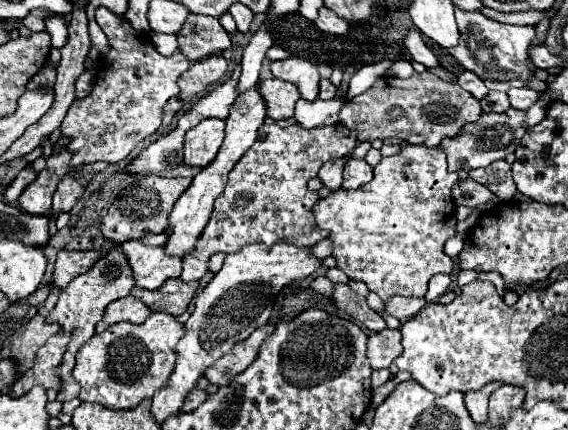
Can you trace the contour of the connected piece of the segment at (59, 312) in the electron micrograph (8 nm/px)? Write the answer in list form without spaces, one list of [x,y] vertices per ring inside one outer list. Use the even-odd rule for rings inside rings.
[[[113,247],[87,273],[77,275],[65,289],[61,289],[57,305],[45,317],[49,323],[59,323],[61,331],[71,333],[71,341],[69,341],[67,351],[63,355],[63,363],[57,367],[57,373],[59,373],[59,379],[61,379],[61,391],[57,395],[59,401],[71,401],[79,395],[79,385],[73,381],[73,375],[71,375],[71,369],[75,365],[75,353],[95,335],[95,323],[101,321],[105,307],[111,301],[129,295],[133,285],[135,285],[135,279],[133,279],[133,273],[131,273],[131,267],[129,267],[125,255],[121,253],[119,247]]]

